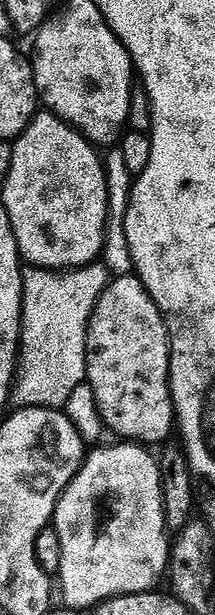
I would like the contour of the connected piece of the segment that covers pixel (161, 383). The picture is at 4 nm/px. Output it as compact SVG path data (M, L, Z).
M138 275L130 277L117 277L108 284L107 290L99 297L97 307L91 316L91 326L87 328L87 380L96 395L96 403L99 405L99 413L104 426L115 433L120 433L120 438L130 439L135 443L151 443L147 441L159 441L163 443L172 436L171 427L176 424L175 407L171 400L171 338L167 328L166 320L159 309L153 303L149 291L143 286L143 280Z

